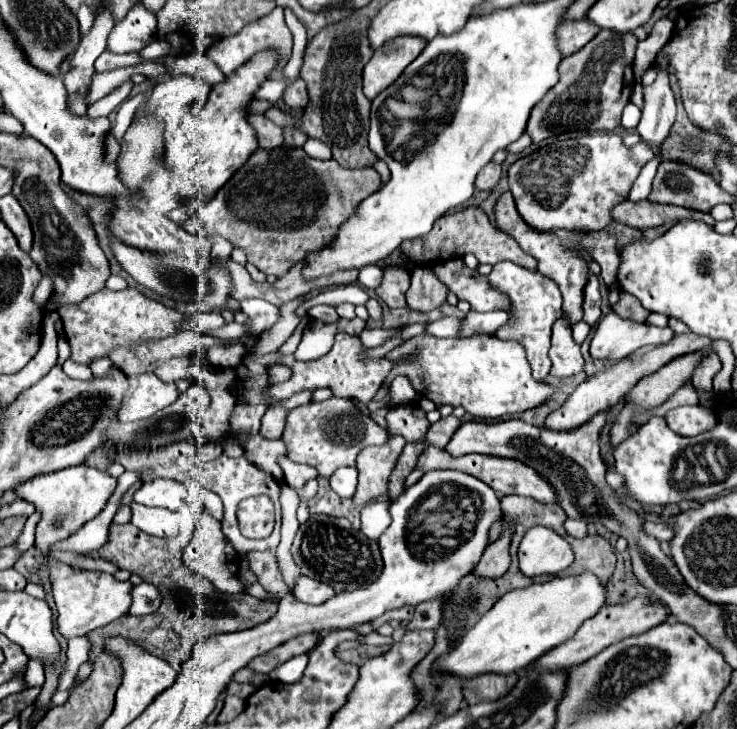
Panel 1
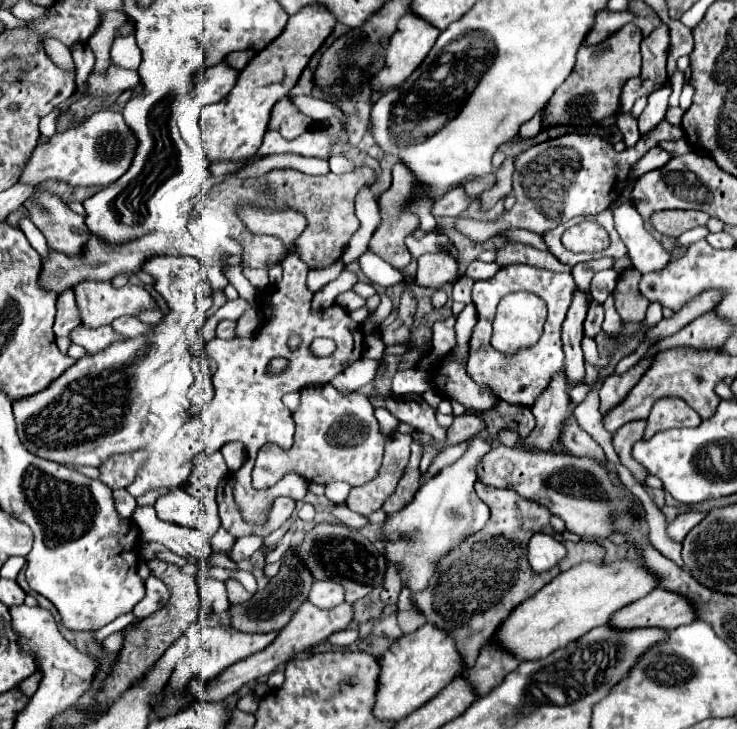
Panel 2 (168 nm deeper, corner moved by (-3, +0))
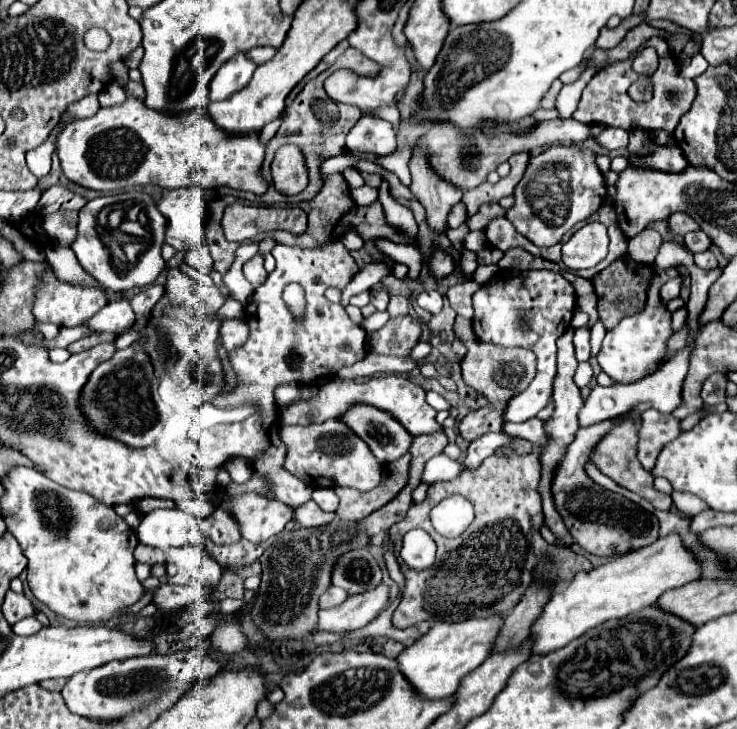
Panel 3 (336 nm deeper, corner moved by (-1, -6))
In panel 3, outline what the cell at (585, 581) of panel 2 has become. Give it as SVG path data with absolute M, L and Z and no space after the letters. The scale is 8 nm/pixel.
M671 532L649 546L617 556L589 572L579 572L569 584L561 584L555 588L543 614L533 624L533 654L547 654L559 650L571 640L583 636L587 630L607 620L639 612L643 610L643 606L655 604L663 592L689 584L697 578L701 578L699 560L689 548L683 546L681 536L677 532Z

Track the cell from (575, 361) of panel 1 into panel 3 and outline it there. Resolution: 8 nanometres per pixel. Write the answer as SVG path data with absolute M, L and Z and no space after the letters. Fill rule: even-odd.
M531 452L529 456L489 456L475 470L465 470L451 482L435 482L429 486L427 498L421 504L413 504L407 516L389 530L395 556L407 580L403 600L393 612L395 628L409 628L429 618L463 622L467 618L509 614L531 580L571 580L577 572L593 568L585 556L575 554L571 548L555 548L541 538L539 526L543 524L543 510L541 496L537 494L539 478L539 454ZM451 494L467 498L475 508L475 522L461 538L433 534L429 520L431 508ZM413 528L427 530L437 542L437 560L425 570L413 570L399 558L403 534Z

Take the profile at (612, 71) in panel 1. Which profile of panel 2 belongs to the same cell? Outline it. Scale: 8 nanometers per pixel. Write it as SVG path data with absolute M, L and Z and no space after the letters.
M625 24L601 44L579 48L573 72L567 76L565 84L557 88L557 92L543 110L541 128L543 130L551 126L589 128L593 126L593 122L601 122L609 116L615 116L619 110L621 88L631 76L639 76L641 72L641 52L639 52L641 40L643 40L641 30L635 24Z

